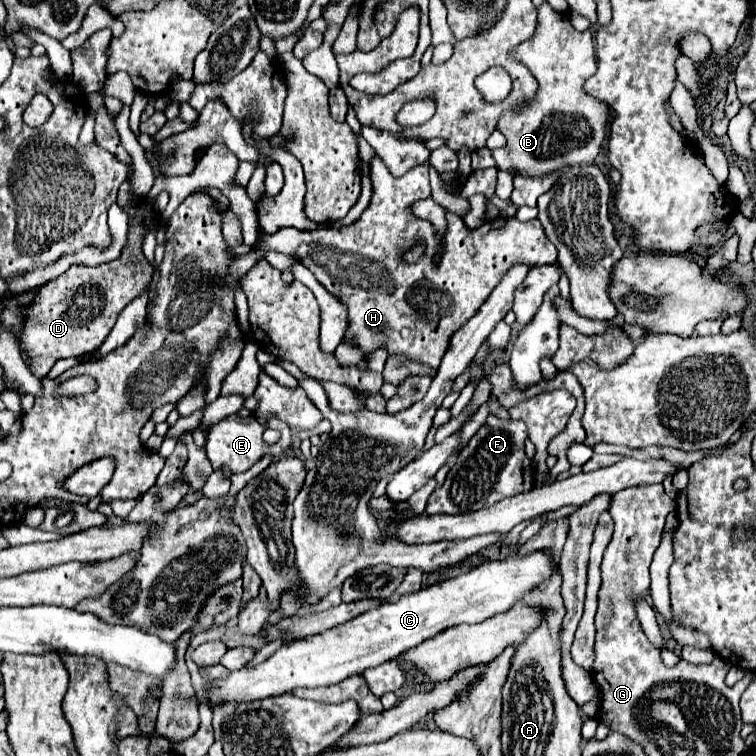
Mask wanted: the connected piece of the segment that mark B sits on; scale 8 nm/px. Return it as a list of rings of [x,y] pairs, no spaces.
[[[543,4],[539,6],[535,36],[531,36],[531,40],[525,40],[525,44],[513,48],[511,56],[529,68],[529,72],[539,82],[539,90],[535,94],[535,100],[527,108],[517,114],[501,116],[497,128],[505,134],[507,144],[492,150],[497,168],[509,174],[523,172],[523,176],[547,176],[547,172],[557,172],[559,168],[591,164],[601,150],[601,144],[607,134],[607,124],[611,120],[607,104],[583,92],[583,84],[595,74],[595,44],[591,32],[577,32],[565,14],[559,14],[549,4]]]

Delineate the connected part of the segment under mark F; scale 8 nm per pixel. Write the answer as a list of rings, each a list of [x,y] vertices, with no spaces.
[[[489,416],[489,420],[485,420],[485,424],[481,426],[481,430],[469,440],[469,444],[459,452],[457,456],[457,464],[449,470],[445,484],[435,488],[435,492],[431,494],[425,512],[427,514],[465,514],[465,512],[475,512],[481,508],[487,508],[507,496],[515,496],[521,492],[529,492],[535,486],[533,480],[533,470],[531,466],[525,466],[525,442],[527,438],[527,426],[523,426],[521,420],[501,420],[497,416]]]

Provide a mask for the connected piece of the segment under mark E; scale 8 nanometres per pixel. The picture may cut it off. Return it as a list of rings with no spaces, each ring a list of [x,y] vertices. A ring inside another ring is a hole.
[[[237,414],[223,418],[221,422],[217,422],[207,436],[207,458],[213,464],[213,470],[219,470],[223,466],[231,468],[233,472],[247,472],[263,454],[271,454],[273,458],[279,458],[291,444],[291,430],[283,420],[269,420],[265,426],[259,424],[255,418],[241,418]],[[265,428],[273,428],[281,432],[281,440],[277,444],[263,444],[263,430]]]

